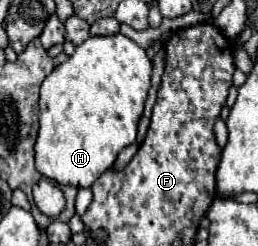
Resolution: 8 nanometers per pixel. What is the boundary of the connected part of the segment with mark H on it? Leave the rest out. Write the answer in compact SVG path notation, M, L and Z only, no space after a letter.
M121 33L111 37L89 37L83 41L75 53L55 67L41 83L39 135L35 141L37 171L59 185L91 187L113 165L119 151L135 141L147 91L151 87L151 71L153 65L145 49Z

